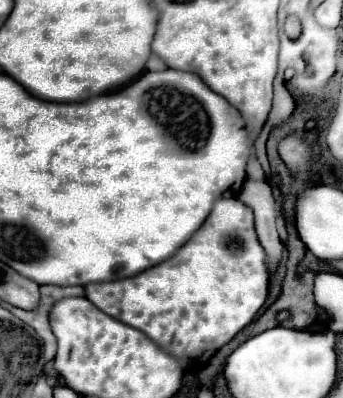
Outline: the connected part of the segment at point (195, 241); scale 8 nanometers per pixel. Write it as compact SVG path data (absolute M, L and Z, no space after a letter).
M220 199L208 221L194 233L194 237L178 249L170 259L146 269L130 279L114 283L88 283L86 299L90 299L100 311L116 317L118 321L144 331L150 339L156 339L172 353L182 359L184 365L204 365L222 345L226 345L238 331L254 321L254 315L264 305L268 295L268 273L264 265L264 249L254 231L252 209L238 199Z

